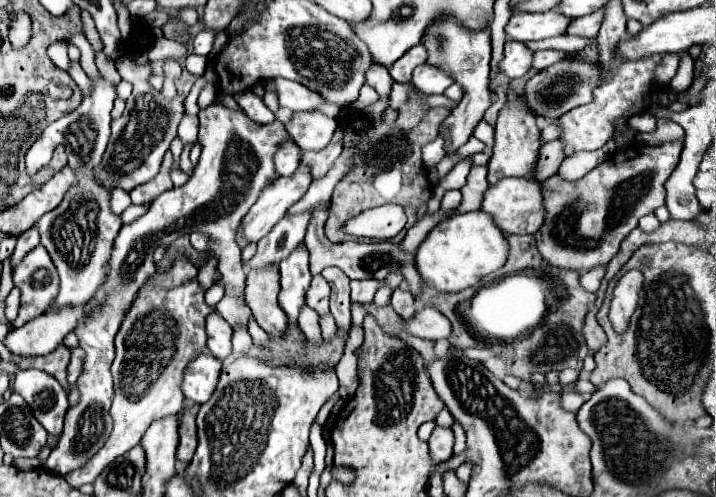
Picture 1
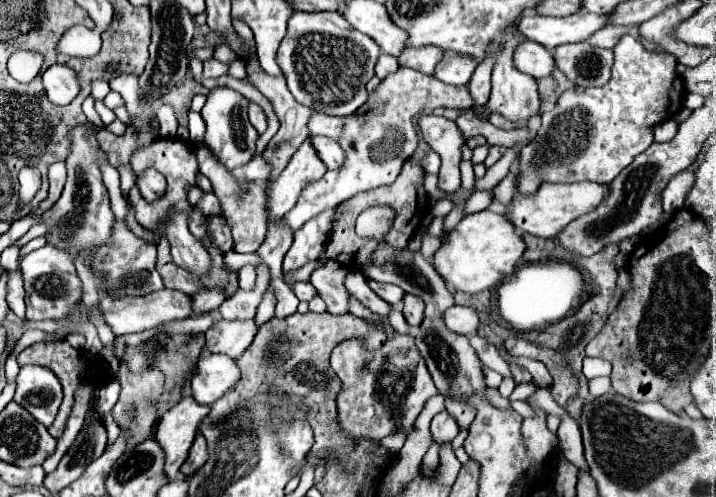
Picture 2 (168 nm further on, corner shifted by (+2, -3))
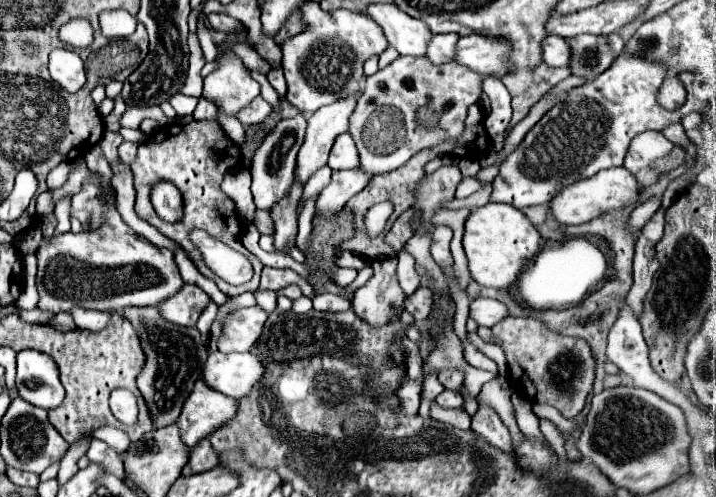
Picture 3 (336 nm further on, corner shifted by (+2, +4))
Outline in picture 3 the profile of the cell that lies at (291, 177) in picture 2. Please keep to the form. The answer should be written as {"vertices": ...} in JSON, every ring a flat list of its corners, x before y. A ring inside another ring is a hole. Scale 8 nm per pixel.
{"vertices":[[354,93,352,97,342,97,340,101,334,101,332,105,320,107,310,119,306,129,304,145,298,153,298,165,296,165,296,177,306,183,308,177,328,163,328,153,332,149,334,139,348,131,348,117,352,115,356,101,360,93]]}

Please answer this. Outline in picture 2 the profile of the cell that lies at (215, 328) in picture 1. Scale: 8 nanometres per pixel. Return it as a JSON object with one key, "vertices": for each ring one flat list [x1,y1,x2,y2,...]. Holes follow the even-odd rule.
{"vertices":[[218,320,206,332,206,348,216,354,238,358,252,344,254,336,256,336,254,320,246,320,246,322]]}

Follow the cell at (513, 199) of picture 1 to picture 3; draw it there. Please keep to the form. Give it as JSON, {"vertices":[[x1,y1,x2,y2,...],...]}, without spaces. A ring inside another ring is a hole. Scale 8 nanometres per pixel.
{"vertices":[[614,167,614,169,600,171,590,179,582,179,582,181,576,181,576,183,568,185,562,193,558,193,550,201,550,209,552,209,554,217,560,223,564,223,564,225,580,225,580,223,596,219,596,217,612,211,612,209,620,209,620,207,628,207,628,205,636,203,640,193,642,193,642,187,634,179,634,175,628,173,624,167]]}

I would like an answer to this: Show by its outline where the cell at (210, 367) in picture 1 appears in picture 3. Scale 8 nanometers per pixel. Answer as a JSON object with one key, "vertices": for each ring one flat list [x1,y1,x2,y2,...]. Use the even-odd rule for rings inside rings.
{"vertices":[[210,353,202,377,208,387,234,399,246,397,262,379,264,365,254,353]]}

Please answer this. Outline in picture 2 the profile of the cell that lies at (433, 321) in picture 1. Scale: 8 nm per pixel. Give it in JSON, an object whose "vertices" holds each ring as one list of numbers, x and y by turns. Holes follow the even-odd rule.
{"vertices":[[452,306,452,308,448,308,448,312,444,312,444,324,446,324,446,328,450,328,456,334,470,336,478,328,478,316,472,308]]}

